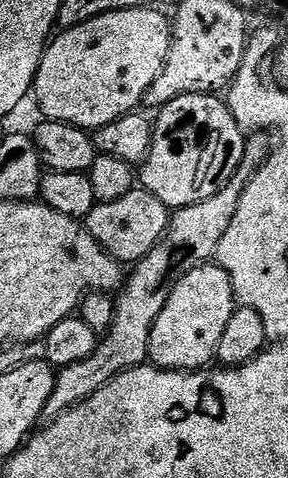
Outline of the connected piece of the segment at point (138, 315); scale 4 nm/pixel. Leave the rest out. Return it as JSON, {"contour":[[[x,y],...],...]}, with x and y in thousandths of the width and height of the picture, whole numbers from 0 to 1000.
{"contour":[[[913,276],[875,278],[858,289],[830,358],[795,385],[781,385],[781,393],[767,393],[767,402],[753,402],[753,410],[726,410],[726,418],[698,418],[698,427],[635,431],[597,446],[594,467],[559,504],[486,548],[465,550],[458,565],[469,567],[458,573],[451,567],[438,575],[434,596],[399,623],[392,678],[368,690],[365,703],[347,705],[344,726],[323,736],[323,745],[250,766],[222,766],[194,780],[184,828],[170,828],[170,845],[156,845],[149,856],[153,877],[212,872],[240,854],[323,828],[323,820],[365,812],[365,803],[378,803],[378,795],[392,795],[420,778],[458,774],[514,755],[517,711],[531,678],[545,678],[545,661],[559,661],[559,644],[573,644],[573,632],[587,628],[594,607],[622,584],[670,569],[670,561],[729,550],[747,540],[767,494],[781,494],[795,469],[809,469],[837,402],[927,333],[927,289],[931,282]]]}

